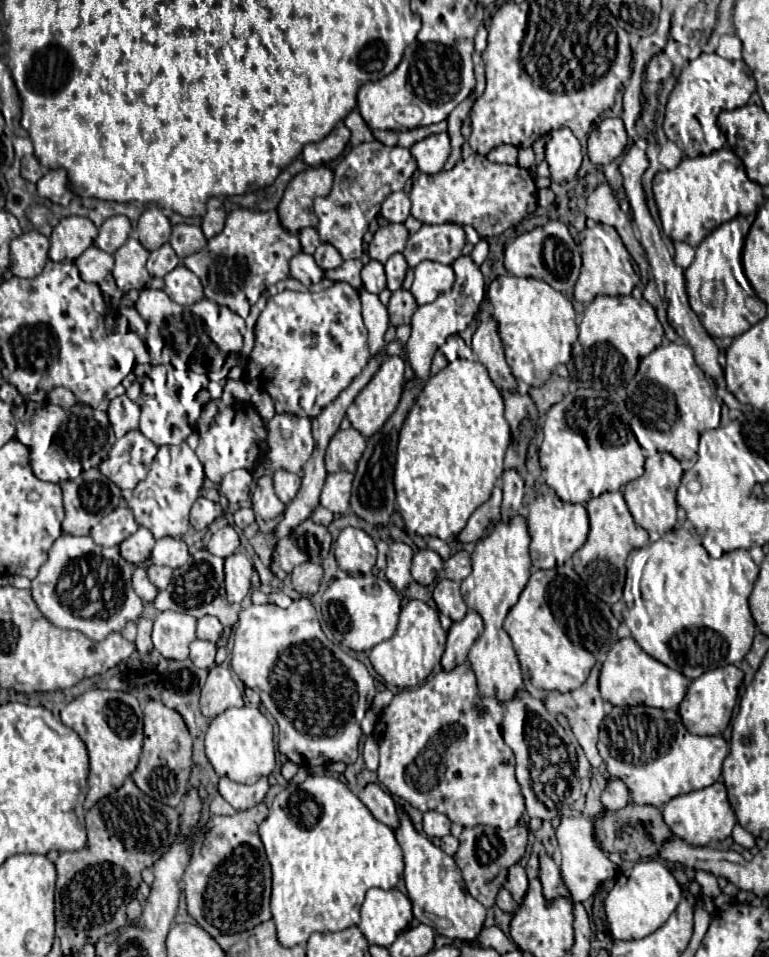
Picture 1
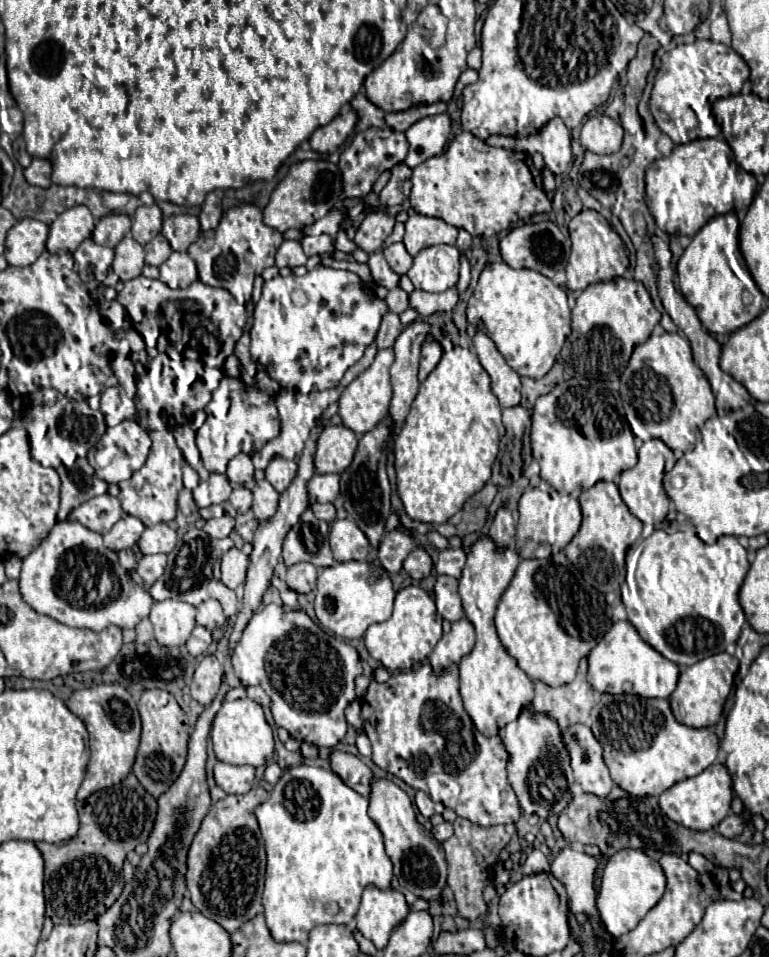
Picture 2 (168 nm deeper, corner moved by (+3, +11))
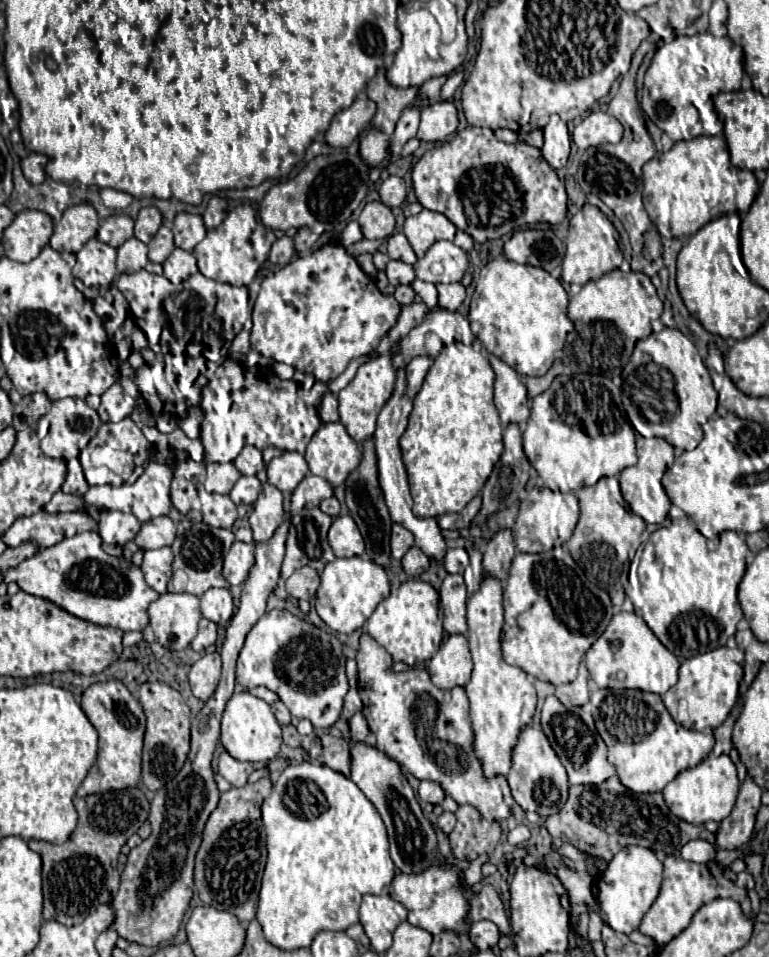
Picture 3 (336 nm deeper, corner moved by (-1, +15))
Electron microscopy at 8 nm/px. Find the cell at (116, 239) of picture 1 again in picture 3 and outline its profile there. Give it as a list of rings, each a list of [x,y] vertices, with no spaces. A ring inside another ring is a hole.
[[[110,215],[102,219],[96,237],[106,245],[120,247],[124,241],[132,237],[132,229],[134,229],[134,221],[128,215]]]

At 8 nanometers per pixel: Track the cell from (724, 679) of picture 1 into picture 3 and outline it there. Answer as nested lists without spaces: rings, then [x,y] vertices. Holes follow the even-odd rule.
[[[720,647],[686,659],[680,665],[678,683],[672,689],[668,689],[666,695],[662,695],[662,701],[670,711],[672,719],[682,727],[694,731],[714,729],[722,725],[738,699],[738,687],[742,681],[742,661],[744,653],[740,649],[728,647]]]

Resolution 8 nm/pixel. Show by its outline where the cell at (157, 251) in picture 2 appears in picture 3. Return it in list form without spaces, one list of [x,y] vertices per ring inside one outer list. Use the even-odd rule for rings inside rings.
[[[162,225],[158,229],[158,233],[152,237],[152,241],[148,243],[148,249],[150,249],[150,253],[148,253],[150,261],[154,261],[154,263],[166,261],[168,255],[172,253],[172,249],[176,249],[176,245],[172,241],[172,231]]]

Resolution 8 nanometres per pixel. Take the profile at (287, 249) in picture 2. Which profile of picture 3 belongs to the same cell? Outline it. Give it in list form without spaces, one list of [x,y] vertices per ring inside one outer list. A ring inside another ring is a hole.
[[[280,237],[268,253],[268,263],[276,265],[276,267],[284,267],[284,265],[288,265],[288,261],[294,259],[294,255],[296,255],[296,251],[294,251],[292,239],[290,237]]]

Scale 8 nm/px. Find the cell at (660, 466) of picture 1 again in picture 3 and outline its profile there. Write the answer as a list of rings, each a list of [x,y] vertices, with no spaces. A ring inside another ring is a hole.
[[[636,435],[636,449],[638,449],[638,463],[632,467],[626,467],[620,473],[620,489],[624,501],[630,505],[630,509],[640,515],[646,523],[662,523],[670,509],[670,499],[660,483],[664,471],[668,469],[668,463],[674,461],[674,449],[664,439],[646,439]]]

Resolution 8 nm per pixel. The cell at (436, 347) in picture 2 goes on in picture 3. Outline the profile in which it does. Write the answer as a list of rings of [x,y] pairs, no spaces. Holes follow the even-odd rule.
[[[414,357],[406,365],[406,375],[408,375],[406,377],[406,381],[408,381],[406,393],[408,393],[408,397],[414,397],[418,393],[418,389],[422,387],[422,381],[424,381],[428,369],[430,369],[430,365],[432,365],[430,357]]]

